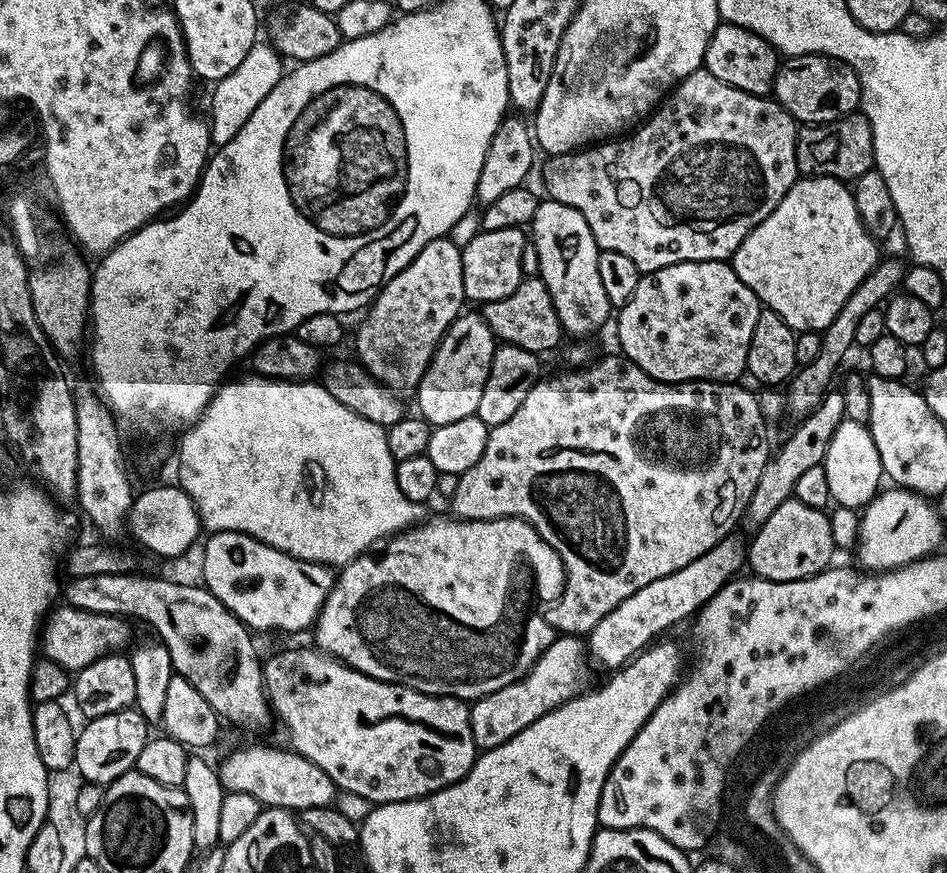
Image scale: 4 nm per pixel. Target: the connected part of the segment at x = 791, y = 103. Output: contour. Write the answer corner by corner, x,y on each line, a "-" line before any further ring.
793,56
776,69
774,99
801,125
829,124
861,107
860,79
850,65
831,56

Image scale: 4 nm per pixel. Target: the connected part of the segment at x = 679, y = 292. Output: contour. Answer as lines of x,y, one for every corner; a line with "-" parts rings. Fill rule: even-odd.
691,260
690,262
678,262
674,266
662,266
662,270
643,273
638,286
634,286
634,294
630,294
630,302
626,302
615,313
616,336
620,339
621,348
619,348
619,351
627,359
631,360
633,364
640,367
643,372
650,374
664,384
686,384
690,380
736,382
741,379
740,375
742,377
745,375
748,367
746,354
750,350
750,338
754,338
754,322
758,322
758,314
761,307
760,300
754,294
754,290
750,290
750,286
746,286
746,282
742,282
742,278
738,278
738,274
732,269
731,263
722,260
707,260
706,262
694,262

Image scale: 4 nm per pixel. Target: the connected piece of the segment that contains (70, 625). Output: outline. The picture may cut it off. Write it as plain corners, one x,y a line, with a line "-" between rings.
56,606
42,624
42,652
47,659
58,662
58,666
75,674
98,658
123,653
133,643
131,626
123,616
90,614
90,610

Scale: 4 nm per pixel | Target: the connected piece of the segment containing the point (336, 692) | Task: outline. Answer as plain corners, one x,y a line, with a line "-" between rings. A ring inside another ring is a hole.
315,647
309,648
288,648
285,652
276,652
269,660
265,659
262,664
264,670
264,690
268,693
268,702
277,721
284,723
284,728
288,731
287,743
292,751
310,758
330,778
335,782
337,789
341,793
349,792
368,798
373,806
377,804
393,804
403,800
420,800
424,796
429,796
431,792
437,792
443,788
449,788
451,784
456,784
471,770
476,764
478,749
474,742
474,734
470,726
470,708
465,701
458,700
454,696
431,696
422,694
413,688
407,688
401,684
391,684
370,678
358,670
354,670
349,664
343,664
335,656
329,656
327,652
321,652

